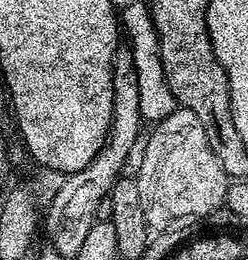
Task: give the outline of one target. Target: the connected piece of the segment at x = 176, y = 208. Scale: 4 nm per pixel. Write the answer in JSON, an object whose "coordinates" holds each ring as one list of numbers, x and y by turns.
{"coordinates":[[179,106,167,118,156,121,154,128,157,129,150,134,149,141,145,144,145,153,141,156,141,165,135,171,143,218,154,233,173,229,189,230,196,220,208,221,209,216,224,205,231,183,230,177,226,176,223,166,219,166,219,158,215,158,211,142,207,142,203,125,191,110]]}

